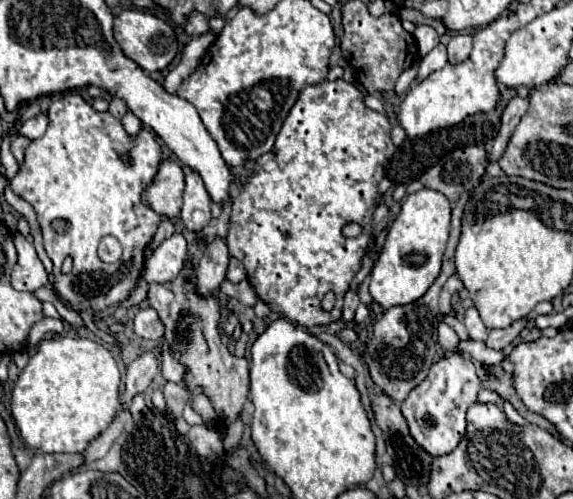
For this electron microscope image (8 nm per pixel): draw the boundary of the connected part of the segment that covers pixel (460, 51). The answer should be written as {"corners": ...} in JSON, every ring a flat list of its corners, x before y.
{"corners":[[455,35,447,45,447,51,449,63,463,63,463,59,471,53,471,35]]}

